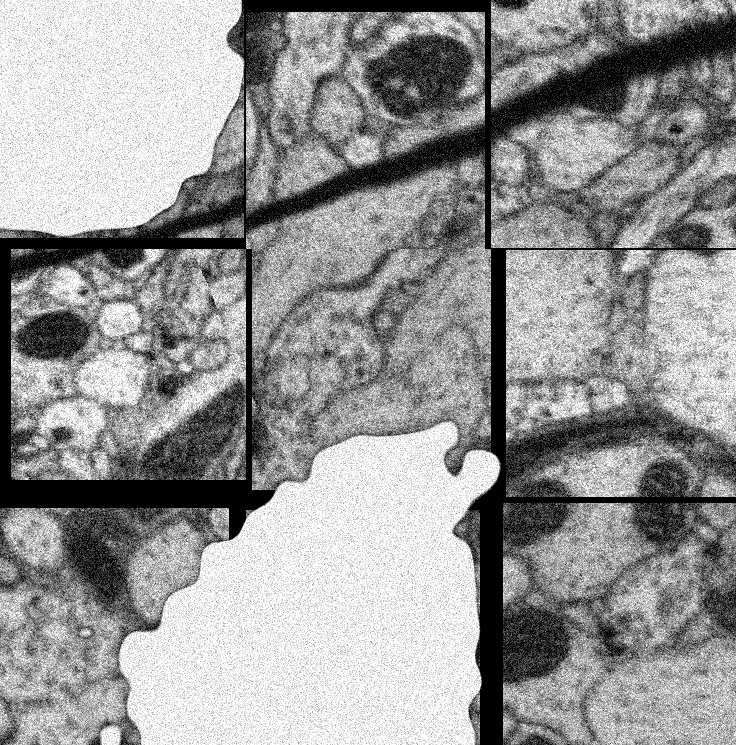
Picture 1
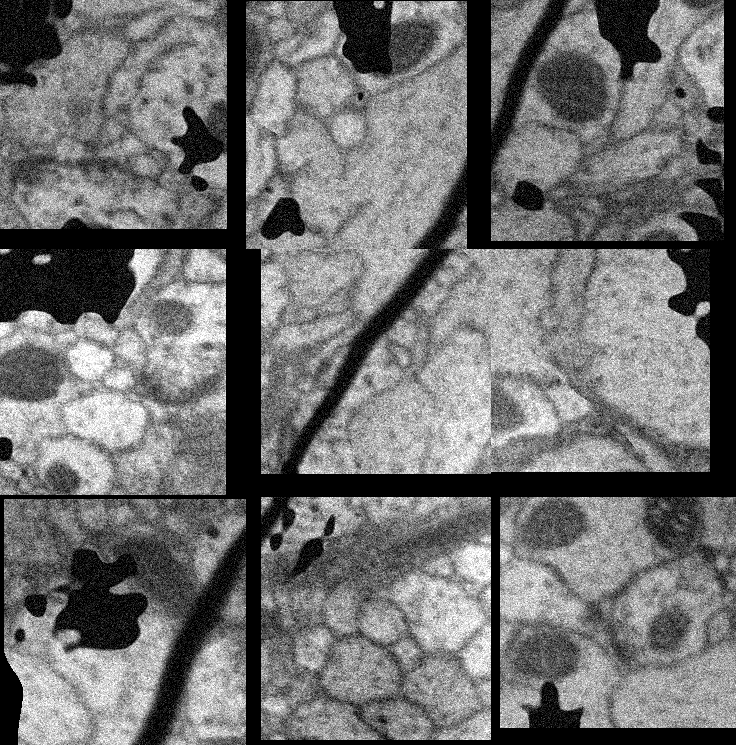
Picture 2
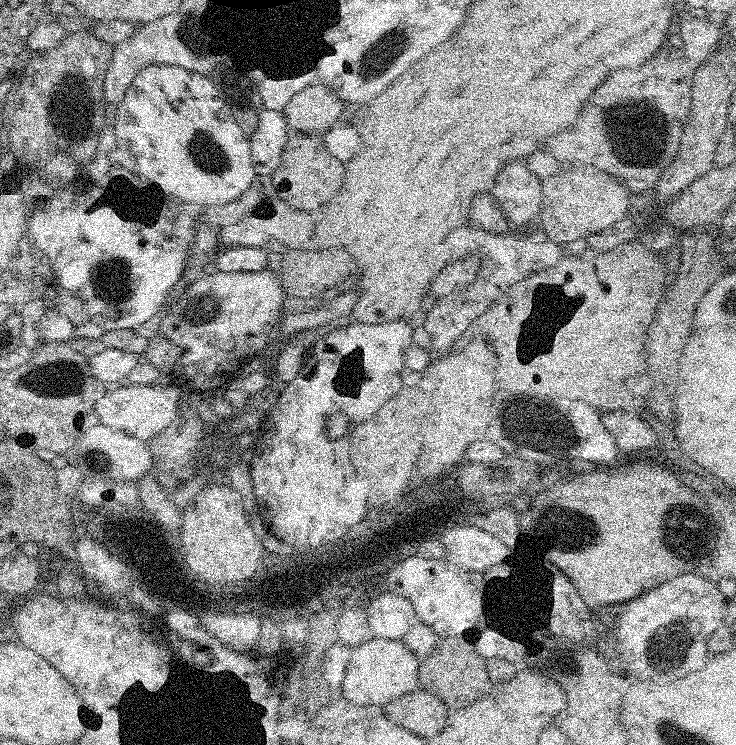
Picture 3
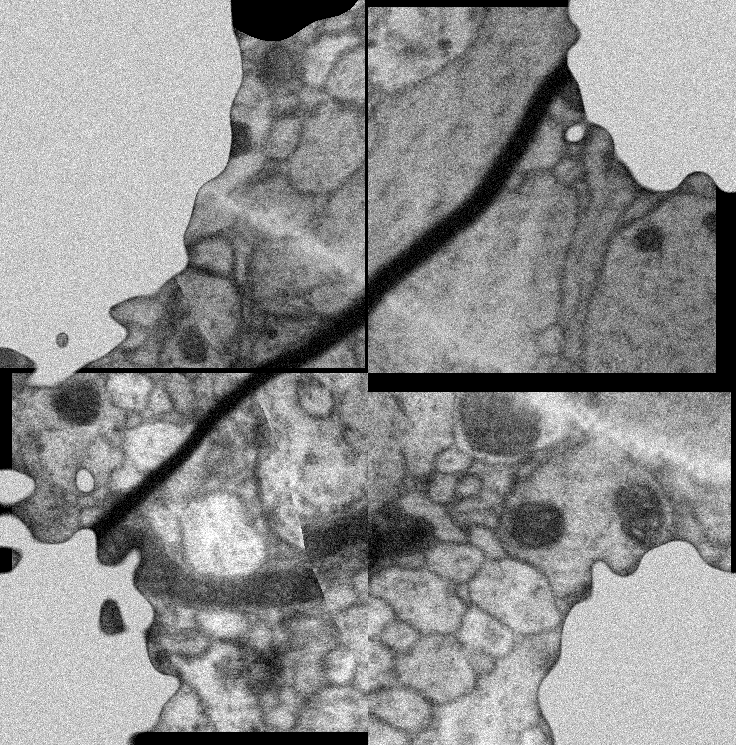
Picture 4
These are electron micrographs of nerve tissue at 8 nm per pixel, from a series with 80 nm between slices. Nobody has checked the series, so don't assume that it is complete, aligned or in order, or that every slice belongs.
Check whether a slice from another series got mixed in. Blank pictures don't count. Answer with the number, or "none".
none

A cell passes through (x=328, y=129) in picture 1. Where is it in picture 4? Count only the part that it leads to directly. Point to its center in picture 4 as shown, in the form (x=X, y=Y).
(x=358, y=76)

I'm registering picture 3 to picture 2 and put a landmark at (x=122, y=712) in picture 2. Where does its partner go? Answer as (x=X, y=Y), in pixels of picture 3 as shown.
(x=104, y=703)

